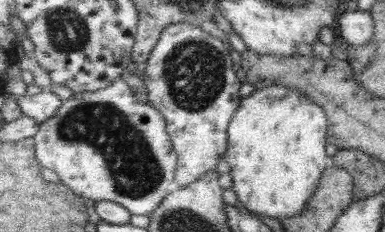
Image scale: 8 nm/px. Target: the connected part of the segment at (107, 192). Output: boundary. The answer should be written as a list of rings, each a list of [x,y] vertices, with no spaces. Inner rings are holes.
[[[125,79],[116,80],[108,88],[96,92],[74,93],[64,101],[58,114],[40,124],[36,134],[36,155],[42,168],[54,171],[59,181],[66,184],[75,194],[94,202],[110,200],[128,208],[132,215],[152,215],[168,194],[178,191],[181,186],[176,181],[179,159],[170,133],[166,117],[156,106],[138,100],[134,88]]]

